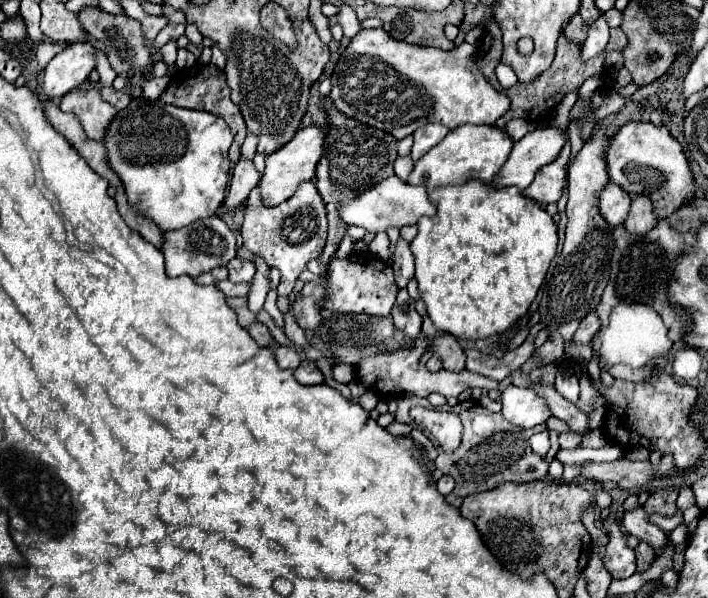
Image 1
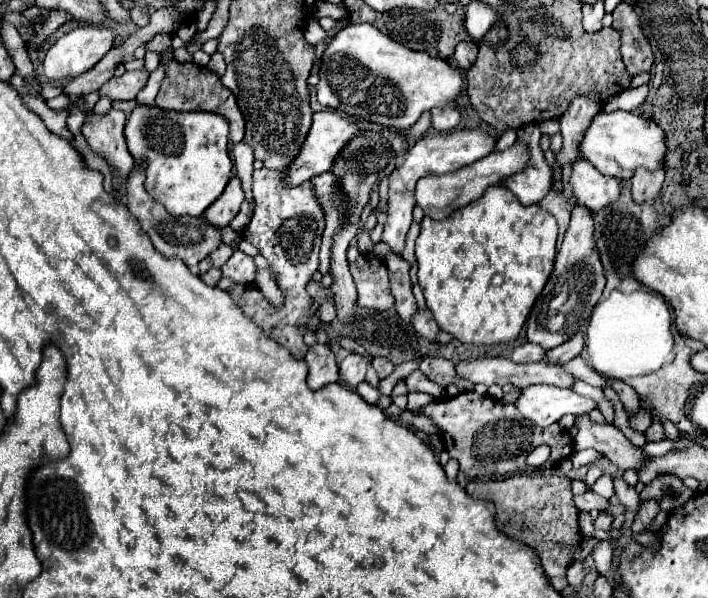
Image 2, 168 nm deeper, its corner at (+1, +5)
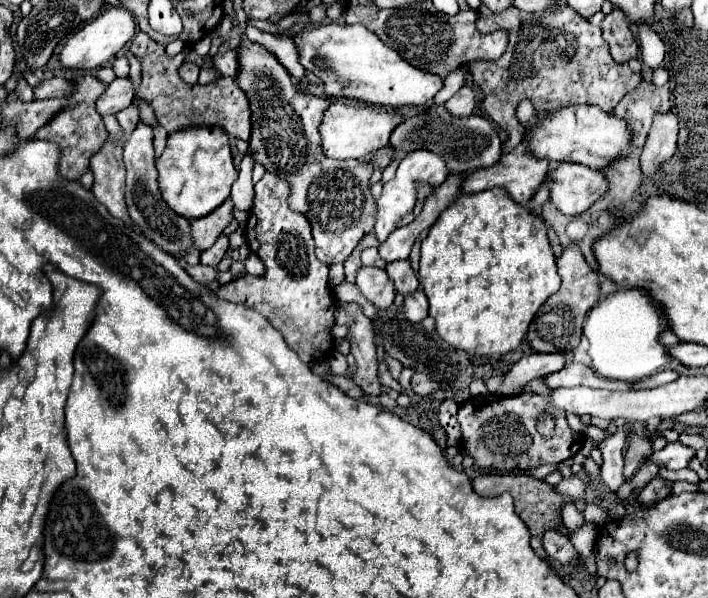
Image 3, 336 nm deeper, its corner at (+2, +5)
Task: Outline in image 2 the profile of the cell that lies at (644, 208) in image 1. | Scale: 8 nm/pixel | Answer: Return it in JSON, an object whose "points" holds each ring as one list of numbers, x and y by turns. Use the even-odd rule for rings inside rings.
{"points":[[664,167,656,171,636,169,632,181,632,199,636,203,654,203,654,199,660,195,660,187,664,183]]}

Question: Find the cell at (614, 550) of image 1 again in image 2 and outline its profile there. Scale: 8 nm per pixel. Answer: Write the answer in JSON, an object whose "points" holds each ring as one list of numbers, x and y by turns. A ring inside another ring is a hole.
{"points":[[586,491,584,495,580,495,580,497,574,497,574,503,576,503,576,507,579,511,591,511,593,509,598,509,598,511,602,511,602,513,606,513,609,507,609,501,606,499,602,499,599,495,594,495,592,491]]}

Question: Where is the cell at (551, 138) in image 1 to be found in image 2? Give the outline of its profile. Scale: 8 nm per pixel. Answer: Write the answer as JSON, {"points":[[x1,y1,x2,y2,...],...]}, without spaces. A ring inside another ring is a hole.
{"points":[[516,141,512,147,504,149,504,151,494,151,490,153,488,157,472,163,470,167,464,167,464,169,458,169,450,175,440,175,440,177,424,177,416,183,416,191,414,191,414,197,416,197,416,205,424,209,424,215,432,217,432,219,446,219,452,209,458,209,462,205,468,205,470,201,482,197,482,193,492,187,492,185,498,185,502,183,504,179,520,173,526,169,526,165,530,163,530,151,528,147,522,143,522,141]]}

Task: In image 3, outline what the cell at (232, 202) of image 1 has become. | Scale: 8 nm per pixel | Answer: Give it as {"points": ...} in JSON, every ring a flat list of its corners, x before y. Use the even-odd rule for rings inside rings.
{"points":[[225,201,225,205,221,205,221,209,215,209,209,217,201,217,195,219,191,223,191,237,193,237,193,245,197,245,199,251,209,249,217,237,223,233,223,229,231,223,233,219,233,201]]}

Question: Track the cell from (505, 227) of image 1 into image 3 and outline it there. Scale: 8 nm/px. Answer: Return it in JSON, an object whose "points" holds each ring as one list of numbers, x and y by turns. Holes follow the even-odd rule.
{"points":[[503,189,459,195,455,203,439,215,421,243,419,281,427,295,429,315,435,319,437,335,451,347,477,355,505,355,515,351,539,307,561,287,543,219,533,217,507,197]]}

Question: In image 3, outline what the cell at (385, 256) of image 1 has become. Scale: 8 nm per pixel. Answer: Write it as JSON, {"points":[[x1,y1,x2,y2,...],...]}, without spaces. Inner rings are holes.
{"points":[[397,261,397,263,389,263,387,265,387,275,393,279,395,289,401,295,409,295,419,287,419,279,411,269,409,261]]}

